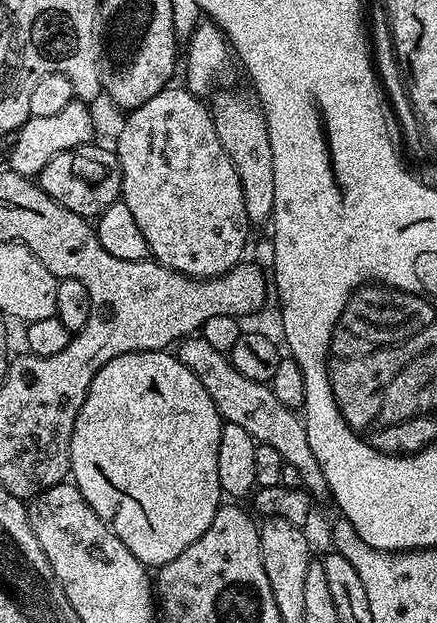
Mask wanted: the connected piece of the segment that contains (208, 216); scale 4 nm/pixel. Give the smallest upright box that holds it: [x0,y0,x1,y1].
[116,86,252,278]

